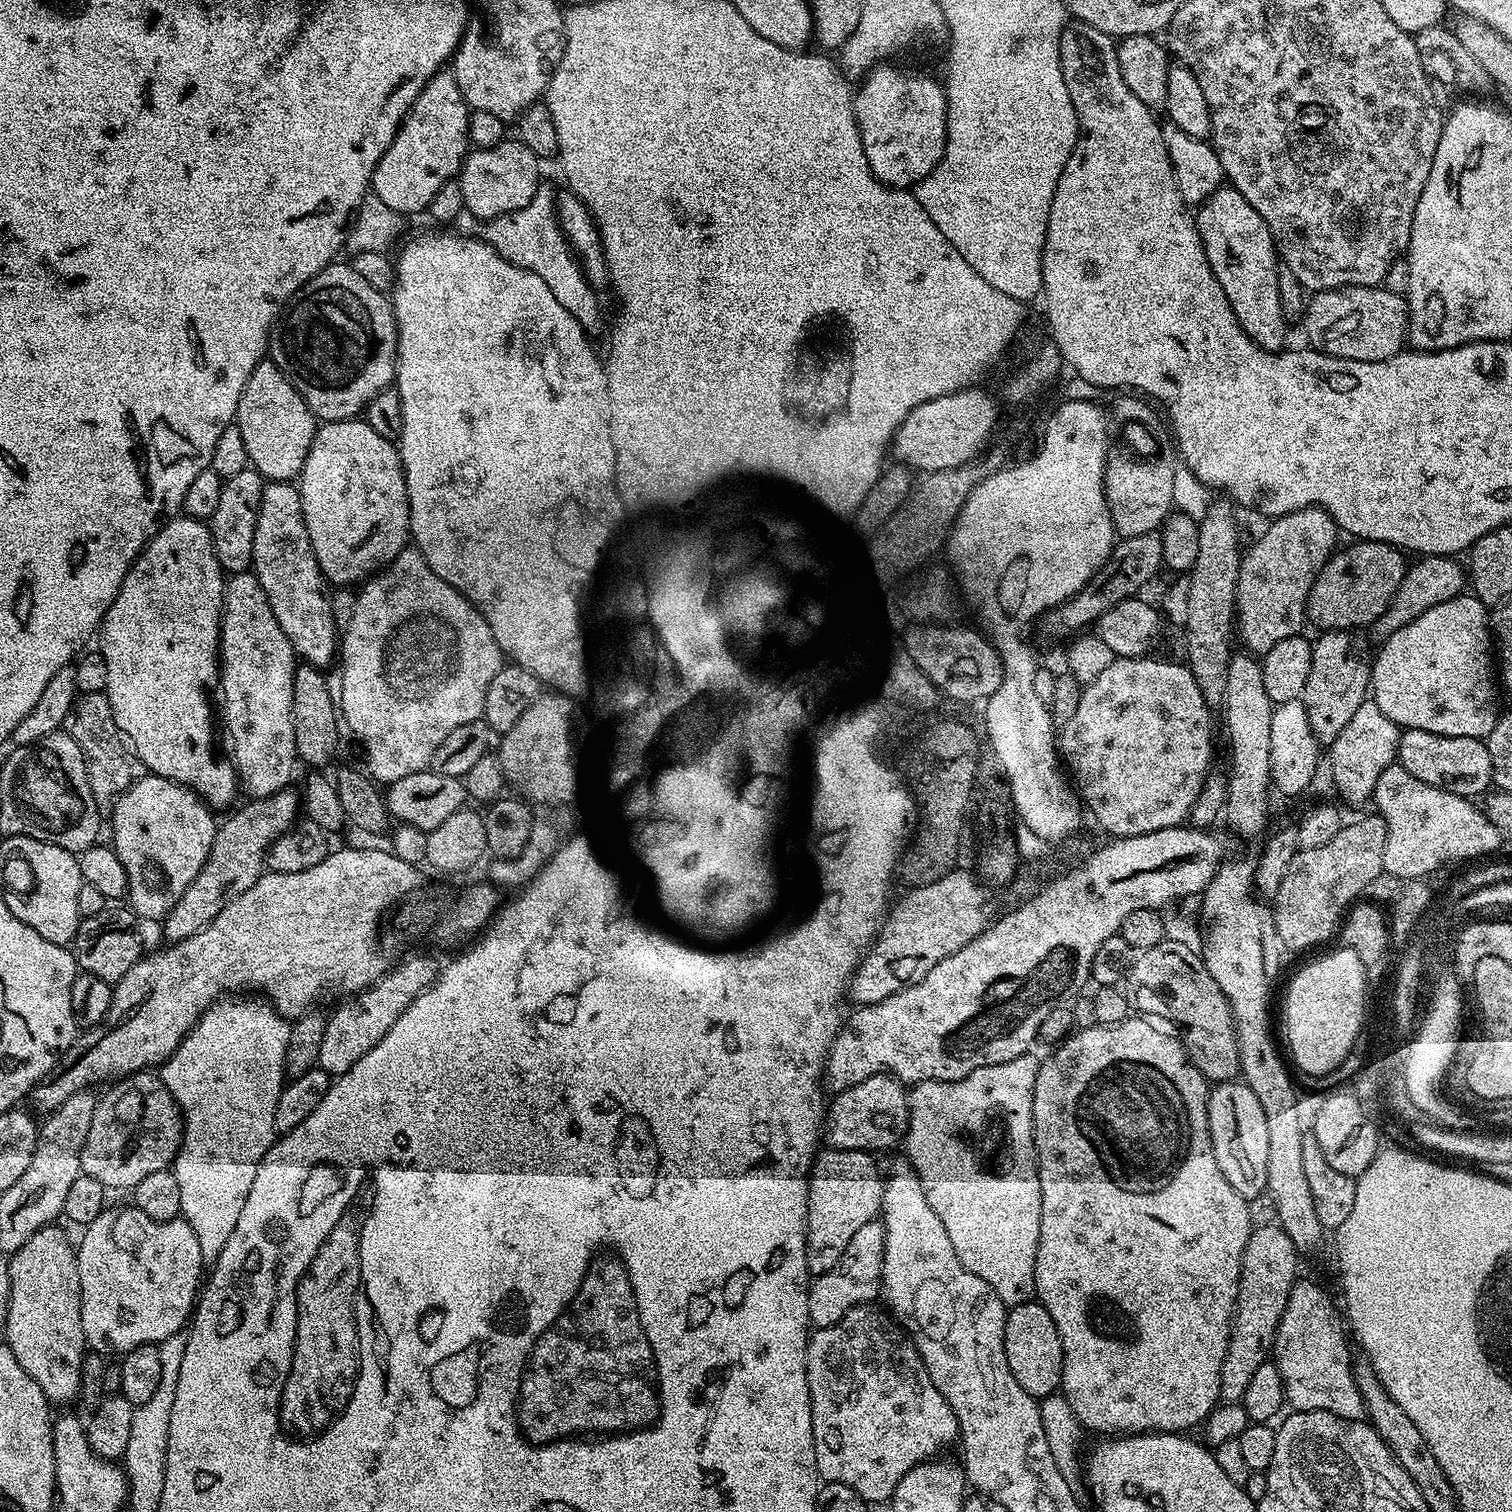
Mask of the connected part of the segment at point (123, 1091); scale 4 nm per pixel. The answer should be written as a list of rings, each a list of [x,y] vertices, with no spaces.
[[[151,1071],[134,1072],[109,1088],[112,1089],[96,1101],[94,1122],[90,1122],[90,1134],[86,1134],[86,1146],[82,1146],[80,1170],[85,1176],[98,1178],[106,1190],[130,1190],[138,1186],[142,1178],[168,1168],[175,1161],[176,1153],[180,1151],[180,1142],[184,1138],[184,1118],[175,1098],[168,1093],[159,1075]]]

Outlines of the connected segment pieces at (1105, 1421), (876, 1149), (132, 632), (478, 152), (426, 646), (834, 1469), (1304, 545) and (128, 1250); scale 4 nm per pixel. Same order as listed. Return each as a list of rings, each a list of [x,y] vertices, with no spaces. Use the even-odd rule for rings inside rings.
[[[1129,1018],[1120,1024],[1109,1024],[1094,1028],[1082,1028],[1073,1031],[1055,1049],[1056,1052],[1049,1060],[1045,1059],[1038,1070],[1038,1078],[1034,1082],[1034,1138],[1036,1139],[1036,1168],[1040,1171],[1040,1185],[1042,1186],[1042,1218],[1040,1219],[1040,1241],[1038,1242],[1038,1254],[1034,1262],[1034,1282],[1036,1283],[1035,1299],[1054,1318],[1054,1326],[1058,1326],[1058,1334],[1062,1338],[1062,1350],[1064,1361],[1062,1362],[1062,1378],[1060,1388],[1062,1395],[1070,1406],[1070,1410],[1080,1421],[1081,1425],[1089,1432],[1104,1432],[1108,1438],[1123,1438],[1149,1432],[1174,1432],[1177,1434],[1187,1433],[1188,1428],[1203,1425],[1207,1421],[1212,1409],[1220,1400],[1220,1379],[1222,1378],[1222,1362],[1226,1358],[1228,1342],[1232,1339],[1232,1314],[1236,1310],[1236,1299],[1240,1289],[1240,1271],[1242,1270],[1242,1254],[1246,1250],[1246,1242],[1250,1238],[1254,1227],[1252,1212],[1249,1201],[1243,1200],[1226,1182],[1226,1174],[1218,1166],[1214,1158],[1214,1146],[1210,1138],[1210,1126],[1208,1125],[1208,1094],[1210,1091],[1209,1081],[1205,1080],[1193,1064],[1188,1061],[1184,1052],[1184,1046],[1175,1035],[1163,1032],[1151,1019]]]
[[[892,1076],[866,1078],[866,1082],[831,1097],[826,1112],[827,1147],[880,1154],[883,1148],[892,1148],[907,1137],[911,1109],[909,1089],[901,1081]]]
[[[183,514],[177,515],[175,518],[169,519],[167,522],[161,524],[155,536],[145,544],[144,551],[141,552],[140,557],[132,563],[132,569],[126,574],[126,578],[114,598],[114,602],[108,607],[108,613],[104,615],[104,619],[98,629],[98,640],[100,636],[98,650],[106,658],[106,682],[108,683],[106,695],[110,702],[110,710],[114,710],[114,722],[118,722],[118,730],[122,730],[122,734],[132,744],[132,748],[135,750],[136,757],[140,760],[141,765],[143,765],[151,775],[161,776],[175,784],[184,784],[191,792],[195,792],[205,804],[216,810],[219,810],[223,804],[230,803],[232,795],[238,792],[236,771],[232,768],[231,764],[221,759],[217,752],[218,736],[217,733],[216,736],[212,733],[214,704],[213,701],[212,704],[208,701],[208,684],[215,685],[218,680],[220,621],[224,611],[225,583],[226,573],[224,569],[221,568],[216,557],[216,551],[212,545],[211,527],[203,520],[194,520],[192,517]]]
[[[505,138],[496,146],[489,148],[472,148],[460,165],[458,177],[462,186],[465,209],[482,221],[493,220],[514,210],[522,210],[522,206],[526,206],[526,202],[530,202],[530,198],[534,198],[534,194],[542,186],[540,164],[542,164],[541,157],[536,156],[534,150],[530,150],[530,146],[526,146],[518,138]]]
[[[405,546],[389,564],[384,565],[375,575],[363,581],[356,598],[354,614],[351,615],[347,626],[342,629],[342,639],[338,644],[338,665],[340,664],[338,712],[346,728],[346,723],[348,723],[349,730],[360,739],[360,744],[364,747],[364,756],[368,759],[367,775],[373,781],[387,786],[398,782],[398,778],[406,778],[406,774],[418,774],[425,771],[435,748],[440,745],[442,738],[446,738],[446,734],[450,734],[450,730],[483,717],[486,686],[490,684],[490,678],[494,678],[494,674],[498,674],[498,670],[504,667],[505,663],[506,657],[500,651],[486,618],[482,618],[480,611],[462,593],[454,590],[454,586],[442,582],[442,578],[438,578],[438,574],[430,570],[430,566],[415,547]]]
[[[861,1306],[850,1310],[834,1326],[816,1328],[811,1333],[808,1341],[808,1385],[810,1386],[810,1398],[812,1399],[812,1433],[814,1434],[814,1450],[816,1451],[816,1471],[825,1481],[833,1484],[845,1484],[854,1489],[865,1502],[872,1500],[891,1501],[894,1490],[898,1482],[914,1466],[923,1464],[925,1460],[935,1457],[940,1447],[948,1448],[953,1443],[957,1443],[960,1435],[960,1423],[958,1418],[954,1418],[954,1410],[950,1410],[950,1402],[942,1398],[938,1392],[938,1386],[934,1386],[934,1378],[924,1365],[924,1359],[916,1349],[916,1344],[912,1337],[896,1323],[895,1319],[887,1311],[875,1312],[875,1307]]]
[[[1303,508],[1285,516],[1275,517],[1272,524],[1252,544],[1252,549],[1243,553],[1240,573],[1236,583],[1236,614],[1234,632],[1245,649],[1252,654],[1269,652],[1282,638],[1301,635],[1300,627],[1306,624],[1308,596],[1316,581],[1316,575],[1324,563],[1337,551],[1338,529],[1332,516],[1324,508]]]
[[[135,1206],[127,1207],[105,1207],[104,1212],[83,1229],[84,1237],[80,1244],[78,1240],[76,1248],[84,1342],[91,1351],[105,1358],[123,1357],[124,1353],[143,1344],[159,1346],[162,1341],[177,1335],[193,1315],[198,1287],[202,1282],[200,1270],[206,1264],[198,1238],[194,1238],[194,1230],[190,1230],[182,1218],[163,1224],[154,1222],[154,1218],[146,1218],[146,1214]]]

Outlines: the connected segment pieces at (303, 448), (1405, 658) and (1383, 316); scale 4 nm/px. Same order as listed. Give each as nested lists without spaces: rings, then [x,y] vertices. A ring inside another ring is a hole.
[[[265,358],[254,366],[242,398],[238,402],[234,427],[240,431],[246,448],[248,462],[265,481],[295,481],[304,469],[306,454],[316,437],[318,421],[316,415],[306,406],[302,394],[289,382],[286,374],[270,358]]]
[[[1461,594],[1450,602],[1442,602],[1430,610],[1426,610],[1426,614],[1422,614],[1422,618],[1414,618],[1414,622],[1402,626],[1402,630],[1390,634],[1387,640],[1383,641],[1379,647],[1380,653],[1377,654],[1376,661],[1372,660],[1370,664],[1370,696],[1371,699],[1376,701],[1378,710],[1382,710],[1382,714],[1386,714],[1386,718],[1390,718],[1395,724],[1399,724],[1401,729],[1407,730],[1413,728],[1414,730],[1430,730],[1430,734],[1465,736],[1466,738],[1478,740],[1487,738],[1488,735],[1492,733],[1498,719],[1498,711],[1496,712],[1496,692],[1498,696],[1498,684],[1494,679],[1494,636],[1490,631],[1489,609],[1475,594]]]
[[[1388,286],[1374,288],[1331,288],[1317,292],[1307,301],[1302,327],[1308,335],[1307,343],[1317,352],[1358,362],[1378,362],[1397,356],[1408,338],[1408,302],[1403,295],[1391,292]]]

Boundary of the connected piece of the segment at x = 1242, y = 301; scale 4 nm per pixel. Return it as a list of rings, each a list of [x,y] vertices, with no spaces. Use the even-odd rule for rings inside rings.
[[[1221,186],[1210,199],[1199,205],[1195,217],[1206,258],[1226,294],[1226,302],[1230,302],[1230,310],[1234,310],[1234,318],[1238,318],[1242,330],[1246,330],[1258,346],[1270,352],[1281,351],[1290,325],[1282,314],[1276,269],[1278,253],[1270,226],[1266,226],[1262,214],[1242,198],[1240,191],[1231,186]]]

